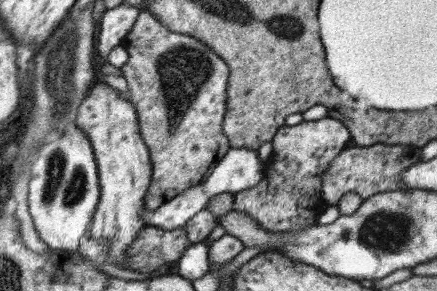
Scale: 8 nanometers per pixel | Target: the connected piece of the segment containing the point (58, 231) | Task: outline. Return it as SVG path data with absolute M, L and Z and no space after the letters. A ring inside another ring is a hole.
M76 127L64 132L59 140L45 144L37 153L35 162L29 166L29 175L27 202L29 203L29 214L33 218L39 238L52 250L77 251L82 236L90 230L101 194L96 157L90 141L85 137L85 132Z

